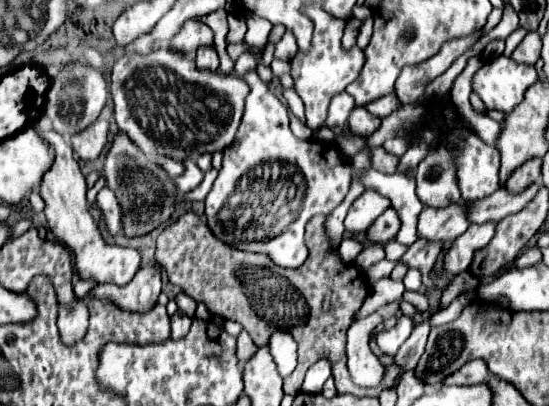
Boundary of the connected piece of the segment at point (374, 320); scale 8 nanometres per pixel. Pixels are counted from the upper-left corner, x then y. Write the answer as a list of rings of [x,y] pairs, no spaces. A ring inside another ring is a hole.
[[[400,300],[390,302],[372,312],[370,316],[356,320],[347,331],[347,366],[352,380],[358,386],[370,388],[380,384],[384,376],[384,366],[378,362],[378,358],[372,352],[368,352],[368,334],[380,324],[380,320],[396,316],[398,310],[400,310]]]

